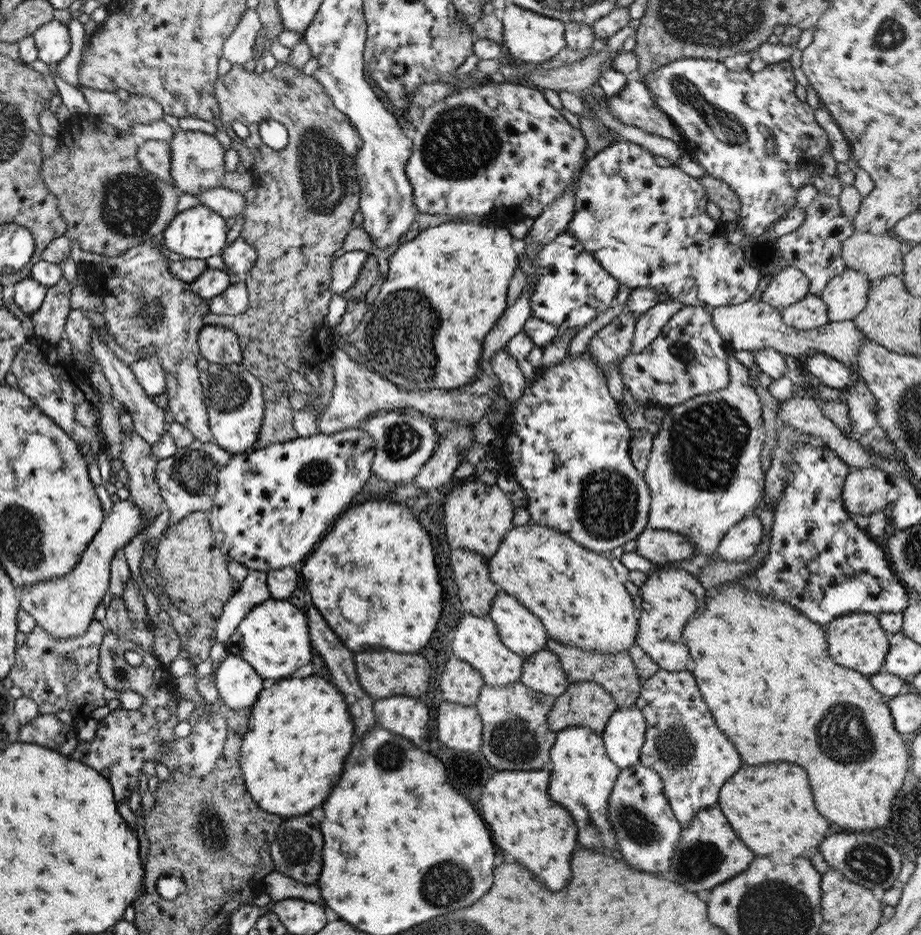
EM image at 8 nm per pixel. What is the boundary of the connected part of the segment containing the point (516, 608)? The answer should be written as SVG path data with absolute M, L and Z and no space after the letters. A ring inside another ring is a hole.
M498 590L488 610L499 640L522 658L546 648L547 633L539 619L516 598Z

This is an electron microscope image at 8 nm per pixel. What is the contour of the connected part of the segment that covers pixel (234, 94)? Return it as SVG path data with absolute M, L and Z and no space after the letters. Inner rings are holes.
M278 63L271 70L260 74L247 72L240 65L231 65L231 69L214 82L214 95L219 107L218 118L222 127L234 144L246 148L252 156L252 172L261 180L257 186L263 190L256 194L255 204L275 204L274 217L269 224L251 222L251 208L244 208L241 237L256 254L255 262L249 272L242 277L247 287L247 310L235 316L205 313L203 325L224 327L231 330L238 339L242 350L241 366L245 367L262 385L276 387L277 382L286 382L291 370L299 370L301 362L317 370L317 366L334 347L331 330L326 324L327 305L331 297L329 282L331 276L331 257L335 250L342 247L345 235L352 229L351 218L358 210L359 187L355 178L354 158L361 146L361 139L349 119L339 112L326 96L322 86L313 76ZM264 120L274 120L287 129L287 146L273 150L261 142L257 127ZM231 122L241 122L247 127L249 135L239 139L231 129Z

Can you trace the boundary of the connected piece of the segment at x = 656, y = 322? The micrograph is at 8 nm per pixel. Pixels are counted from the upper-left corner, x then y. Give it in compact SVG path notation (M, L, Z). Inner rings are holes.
M668 299L640 314L634 324L634 334L628 353L637 353L643 350L659 334L669 317L673 316L681 307L683 307L681 302Z

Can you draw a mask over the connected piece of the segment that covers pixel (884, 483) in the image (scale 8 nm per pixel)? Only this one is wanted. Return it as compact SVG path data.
M877 467L851 469L844 478L841 489L843 508L846 510L848 517L853 518L857 514L871 514L882 510L888 503L887 492L889 492L892 485L893 479Z

